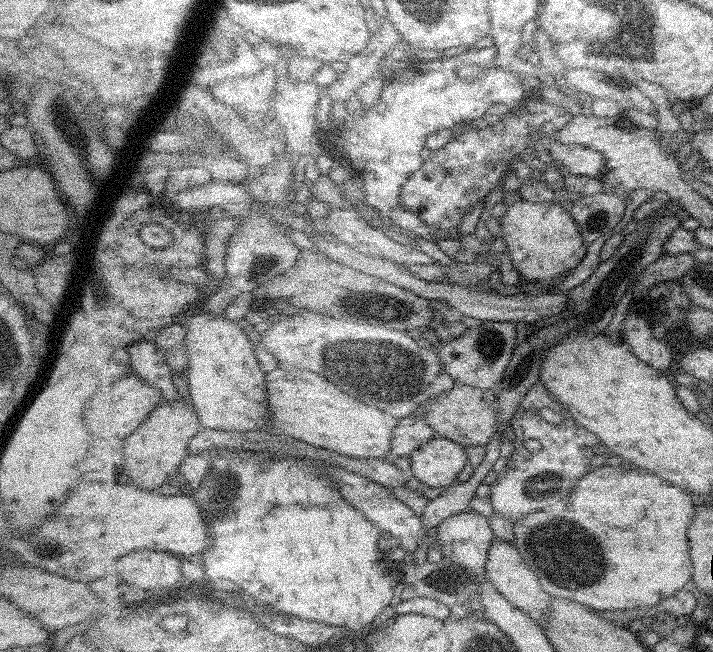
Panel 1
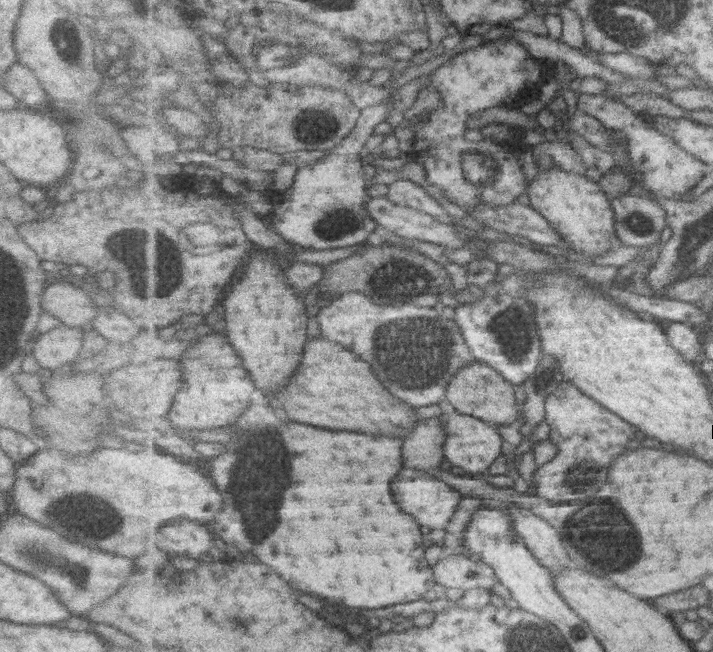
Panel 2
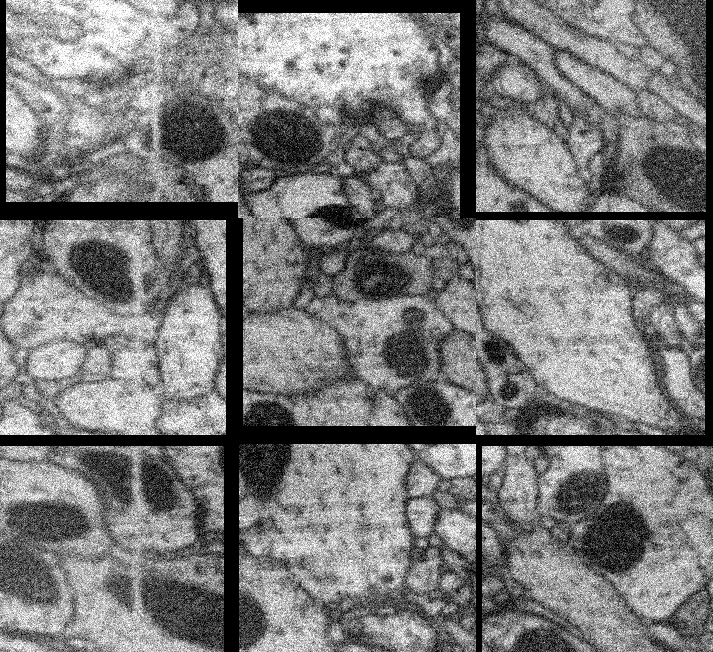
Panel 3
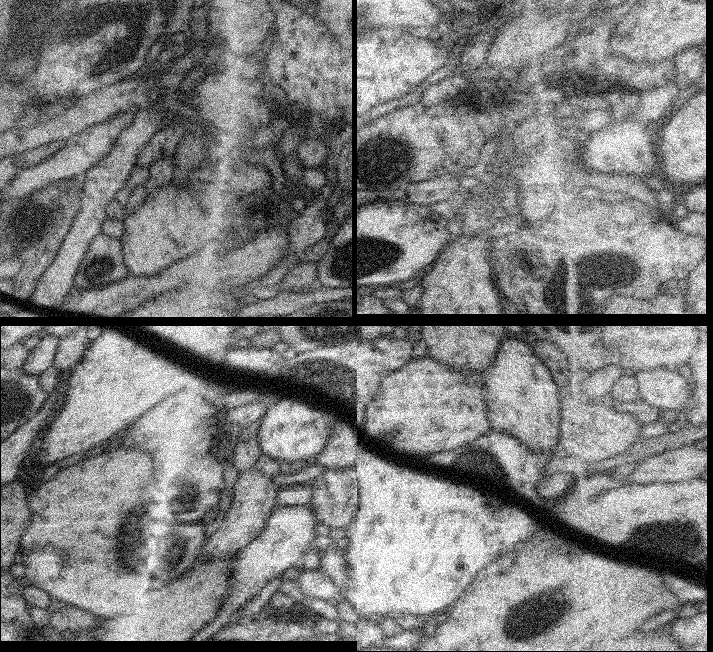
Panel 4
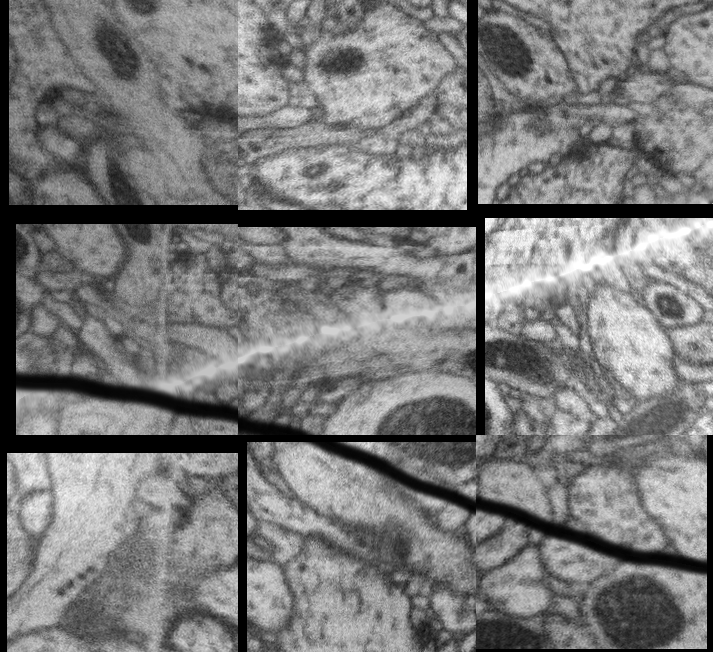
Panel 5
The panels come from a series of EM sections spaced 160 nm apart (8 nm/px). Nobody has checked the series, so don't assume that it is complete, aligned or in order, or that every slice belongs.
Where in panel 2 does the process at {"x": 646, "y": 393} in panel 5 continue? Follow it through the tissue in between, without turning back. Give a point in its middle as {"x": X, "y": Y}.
{"x": 577, "y": 208}

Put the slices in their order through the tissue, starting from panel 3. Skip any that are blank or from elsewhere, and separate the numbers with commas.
3, 4, 2, 1, 5

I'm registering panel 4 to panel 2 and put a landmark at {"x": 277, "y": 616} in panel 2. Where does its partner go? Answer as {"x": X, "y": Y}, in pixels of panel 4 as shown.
{"x": 488, "y": 624}

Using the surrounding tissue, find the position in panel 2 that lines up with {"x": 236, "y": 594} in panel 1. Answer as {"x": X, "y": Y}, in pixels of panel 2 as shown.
{"x": 264, "y": 575}

